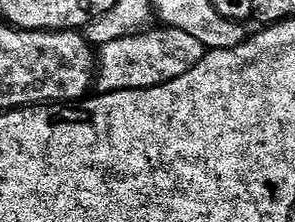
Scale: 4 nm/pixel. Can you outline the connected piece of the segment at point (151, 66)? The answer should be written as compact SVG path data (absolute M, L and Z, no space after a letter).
M160 26L159 31L148 29L141 35L121 37L121 41L109 41L109 45L98 48L95 64L94 86L100 92L132 91L160 87L177 77L185 77L193 65L197 65L205 54L201 41L181 29Z

